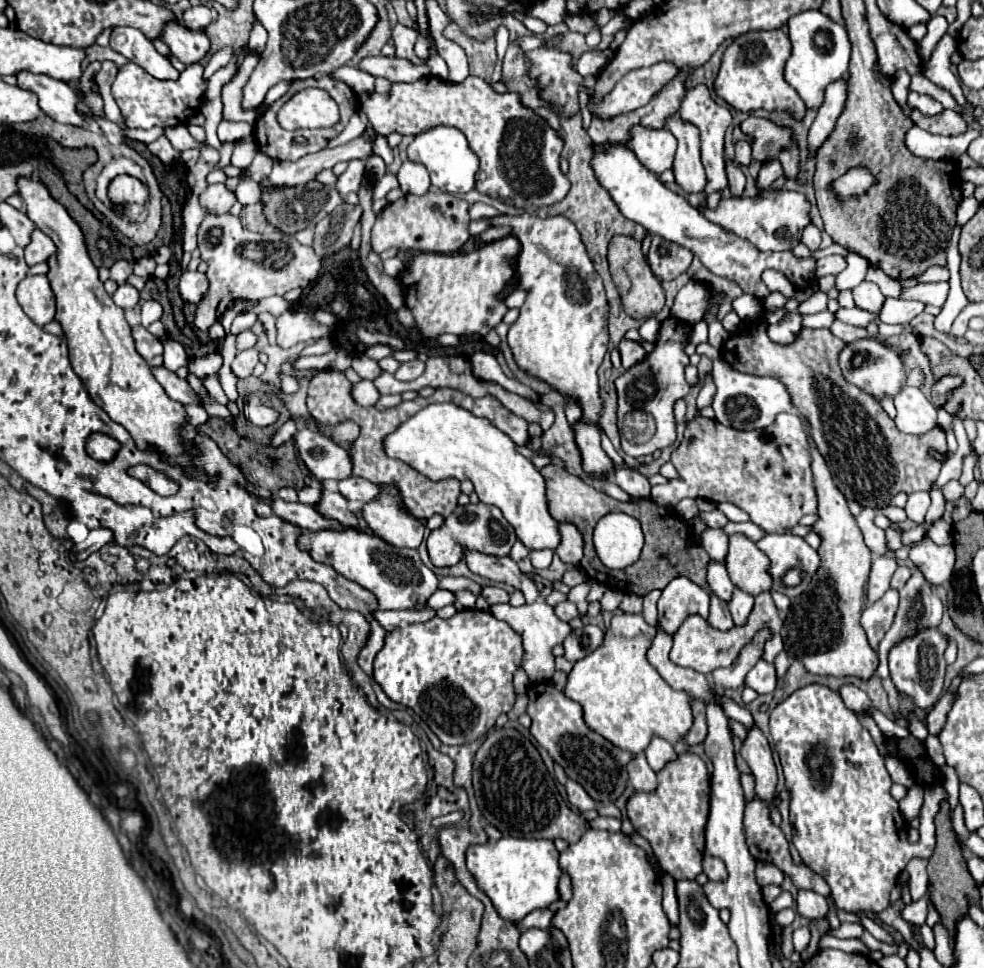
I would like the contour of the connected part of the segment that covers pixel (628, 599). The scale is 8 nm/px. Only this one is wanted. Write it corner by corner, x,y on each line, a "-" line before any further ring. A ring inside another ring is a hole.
624,594
624,600
620,604
620,610
622,612
632,612
632,614
638,614
642,610
642,598
636,596
636,594

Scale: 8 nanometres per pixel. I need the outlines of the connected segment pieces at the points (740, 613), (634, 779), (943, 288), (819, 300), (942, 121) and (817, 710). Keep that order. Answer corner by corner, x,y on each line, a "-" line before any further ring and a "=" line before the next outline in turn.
734,590
734,598
730,600
730,614
734,618
734,624
736,626
744,626
750,612
752,612
752,606
754,606
754,596
746,594
744,590
=
644,754
634,756
634,760
628,766
630,774
630,784
634,786
636,792
654,792
658,782
656,782
656,772
650,770
=
948,282
936,284
916,284
912,288
902,288
900,300
920,300
932,306
944,306
948,296
=
814,290
814,294
812,294
808,300
804,300
804,302
800,304
798,312
800,312
800,314
818,314
818,312
826,310
826,302
828,302
826,292
=
912,110
910,118
922,130
932,132
932,134
942,134
942,136
956,136
956,134
966,132
968,128
964,118
954,110
942,110
940,114
934,114
934,116
926,116
920,110
=
808,684
772,710
770,736
784,768
786,788
792,794
792,844
802,862
828,882
832,898
840,910
850,914
880,914
890,902
890,890
898,882
898,876
906,864
916,858
916,846
910,844
907,834
898,834
907,823
899,811
898,802
890,796
892,778
870,732
860,724
858,716
844,706
840,694
820,684

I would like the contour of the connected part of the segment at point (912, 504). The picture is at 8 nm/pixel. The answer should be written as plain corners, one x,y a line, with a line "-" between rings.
914,492
908,496
908,504
904,510
910,520
914,520
916,524
922,524
922,518
926,516
928,506
930,506
930,494
928,492

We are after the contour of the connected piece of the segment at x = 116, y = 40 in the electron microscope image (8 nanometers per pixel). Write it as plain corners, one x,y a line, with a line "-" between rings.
114,28
110,48
126,56
130,62
142,66
148,74
152,74
158,80
176,80
180,76
180,72
170,64
170,60
160,56
154,44
140,30

